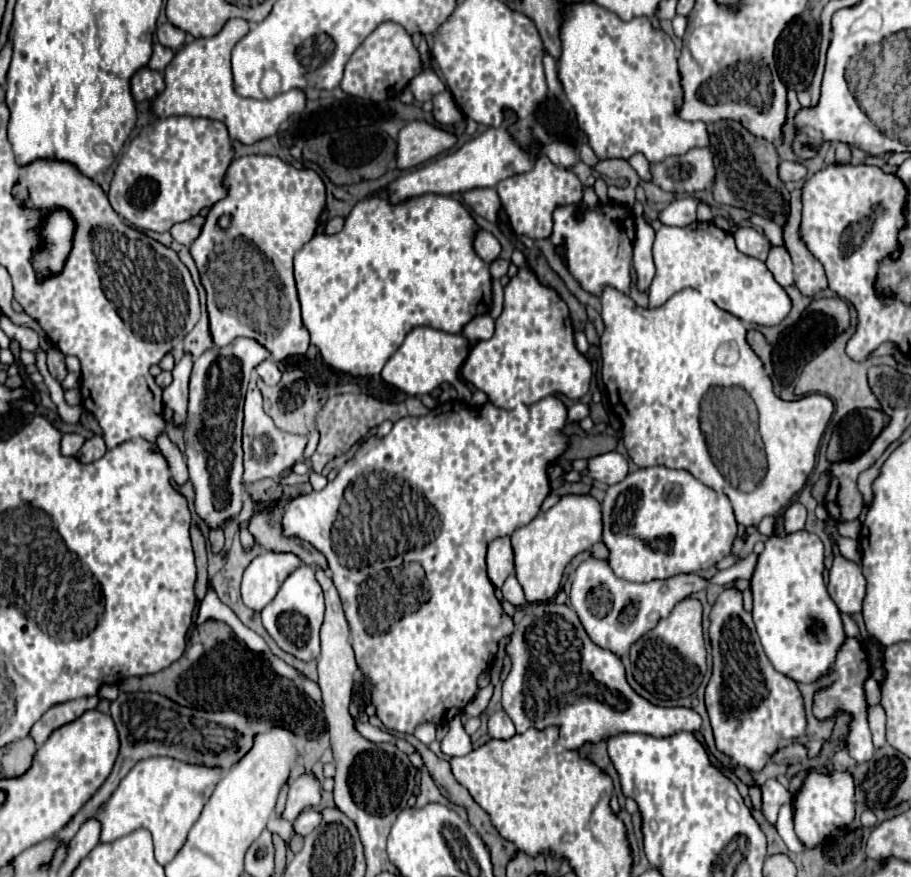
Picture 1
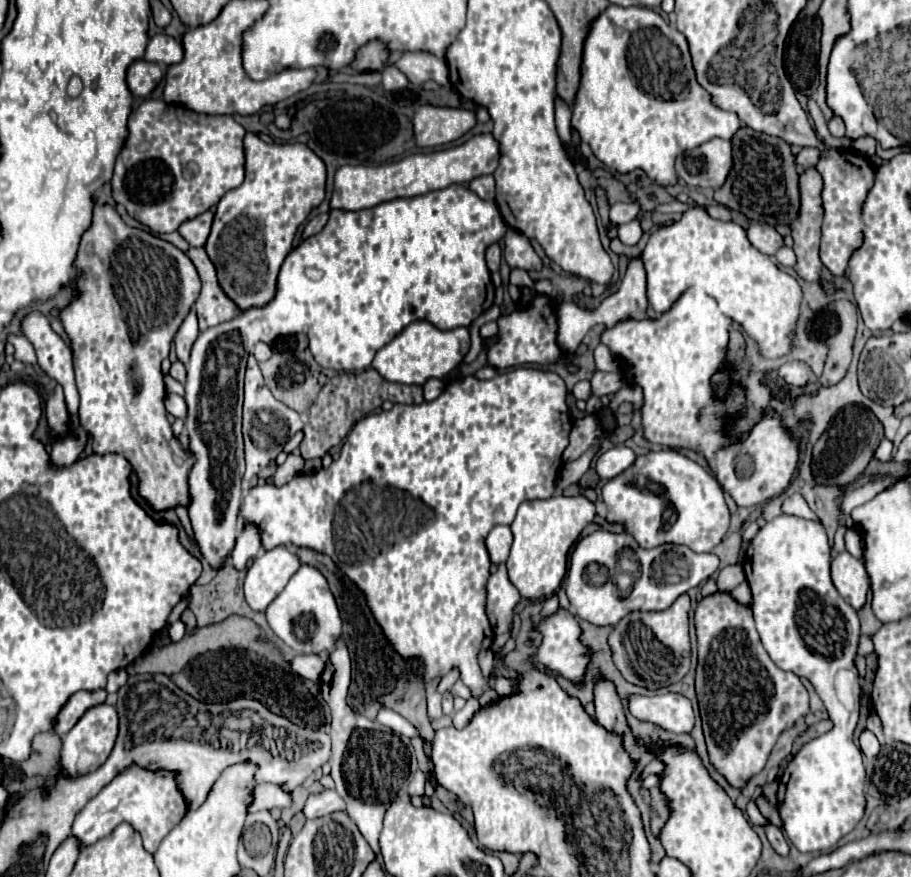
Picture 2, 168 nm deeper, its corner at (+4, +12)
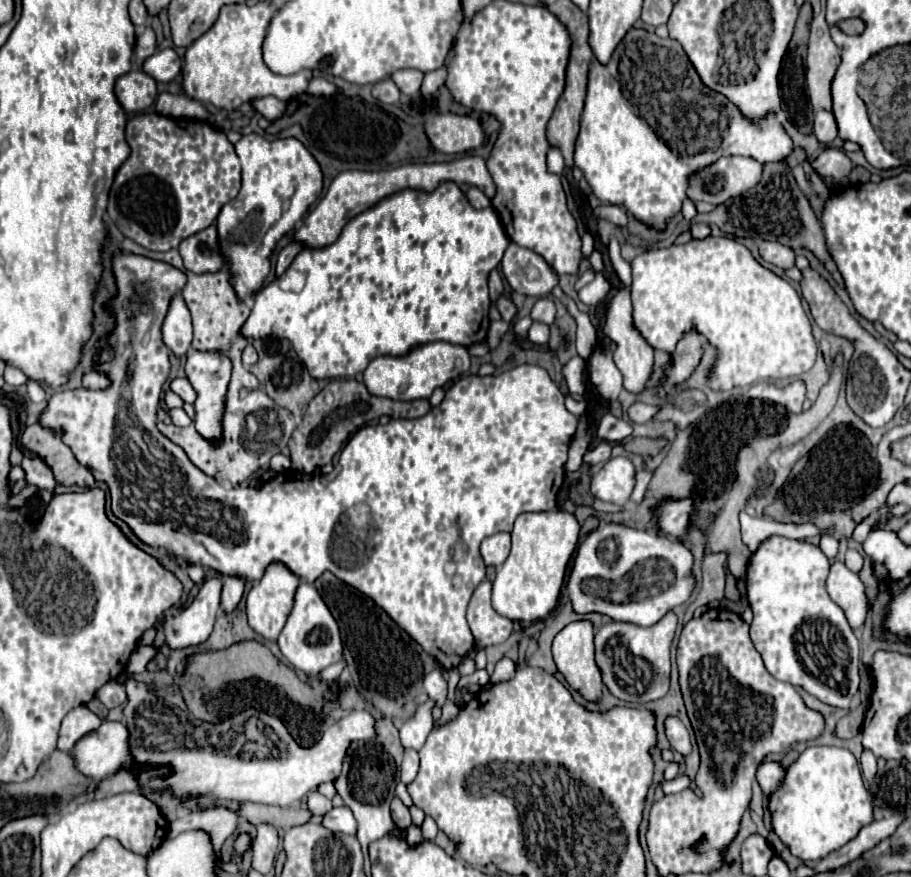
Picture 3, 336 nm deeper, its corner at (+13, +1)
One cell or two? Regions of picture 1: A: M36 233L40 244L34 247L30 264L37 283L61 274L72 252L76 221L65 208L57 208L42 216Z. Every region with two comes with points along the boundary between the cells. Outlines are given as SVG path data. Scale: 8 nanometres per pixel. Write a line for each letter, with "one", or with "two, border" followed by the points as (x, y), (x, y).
A: one

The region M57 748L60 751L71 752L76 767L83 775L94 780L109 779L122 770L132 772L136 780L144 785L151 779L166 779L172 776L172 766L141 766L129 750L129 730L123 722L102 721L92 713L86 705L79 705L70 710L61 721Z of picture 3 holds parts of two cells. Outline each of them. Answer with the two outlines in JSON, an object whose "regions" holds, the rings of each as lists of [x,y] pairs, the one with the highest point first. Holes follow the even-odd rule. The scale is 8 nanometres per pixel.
{"regions":[[[[86,705],[74,707],[61,721],[57,748],[60,751],[72,752],[76,743],[88,733],[96,731],[102,722]]],[[[104,720],[98,729],[93,733],[88,733],[83,739],[80,739],[71,755],[73,756],[76,767],[83,775],[93,777],[94,780],[109,779],[117,772],[122,770],[132,772],[136,780],[144,785],[151,779],[166,779],[172,776],[172,766],[141,766],[129,750],[129,730],[123,722]]]]}

